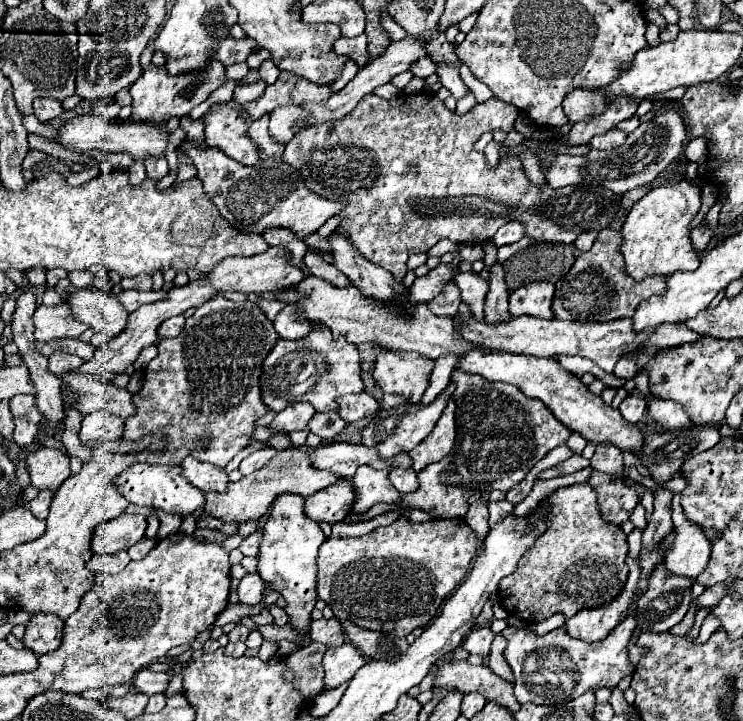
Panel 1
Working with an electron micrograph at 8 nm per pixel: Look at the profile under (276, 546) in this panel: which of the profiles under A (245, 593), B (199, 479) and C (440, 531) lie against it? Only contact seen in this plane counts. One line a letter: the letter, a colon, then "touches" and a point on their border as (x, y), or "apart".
A: touches (260, 576)
B: apart
C: touches (316, 567)

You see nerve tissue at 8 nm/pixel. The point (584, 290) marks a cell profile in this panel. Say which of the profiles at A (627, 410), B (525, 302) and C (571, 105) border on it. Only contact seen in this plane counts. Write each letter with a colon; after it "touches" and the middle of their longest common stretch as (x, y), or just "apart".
A: apart
B: touches (552, 300)
C: apart

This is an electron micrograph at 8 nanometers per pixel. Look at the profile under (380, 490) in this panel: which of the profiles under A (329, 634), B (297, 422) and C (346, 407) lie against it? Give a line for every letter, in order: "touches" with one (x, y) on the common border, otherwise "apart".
A: apart
B: apart
C: apart

